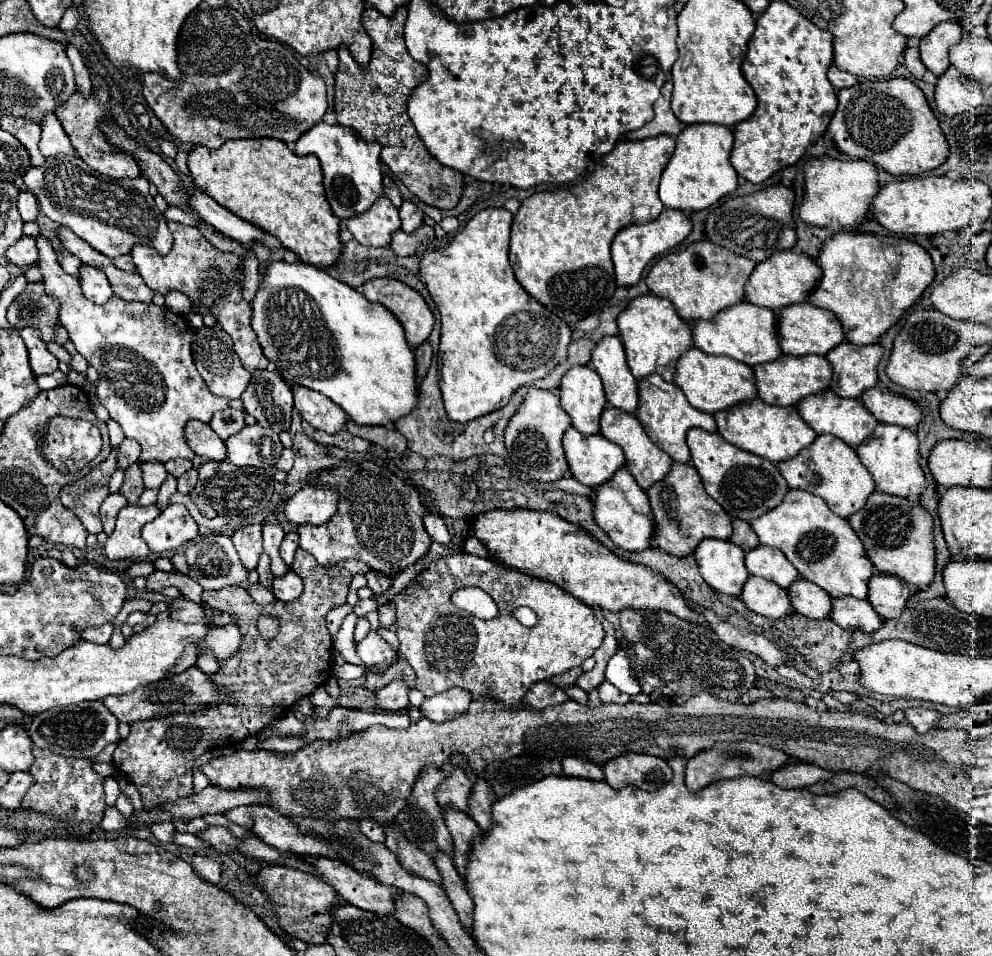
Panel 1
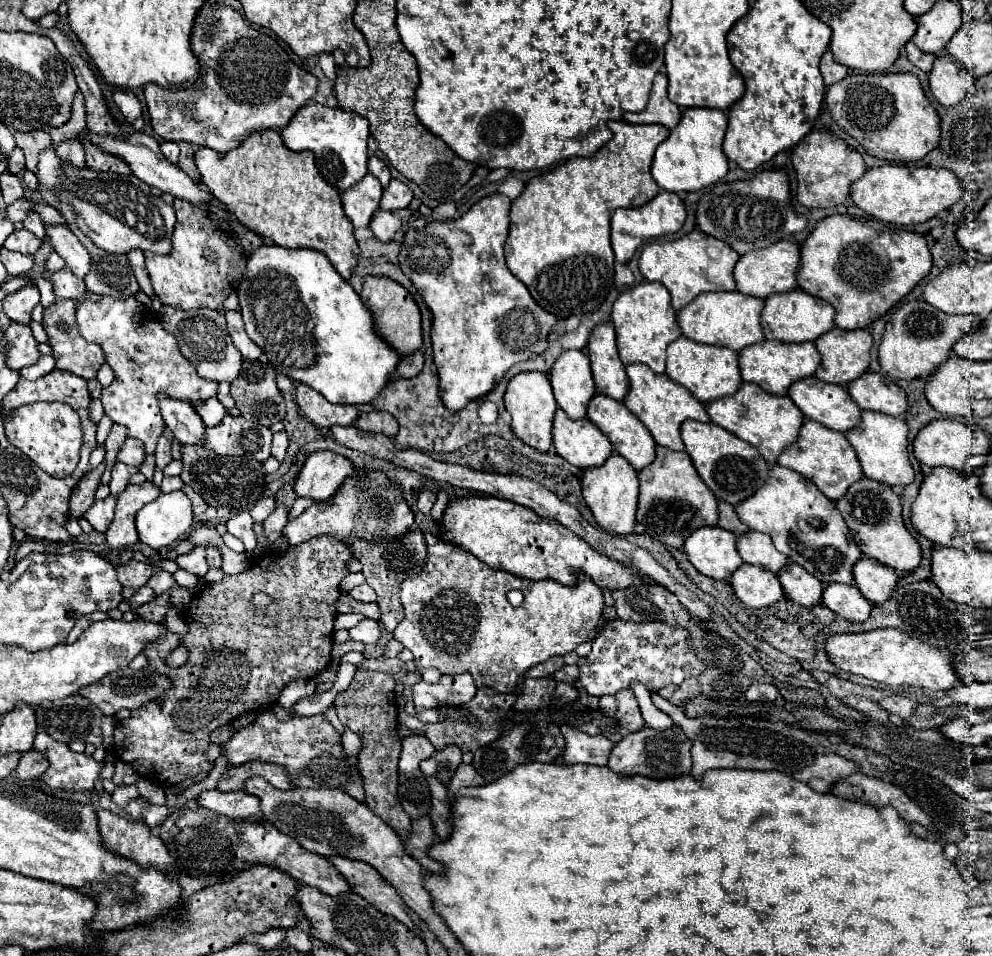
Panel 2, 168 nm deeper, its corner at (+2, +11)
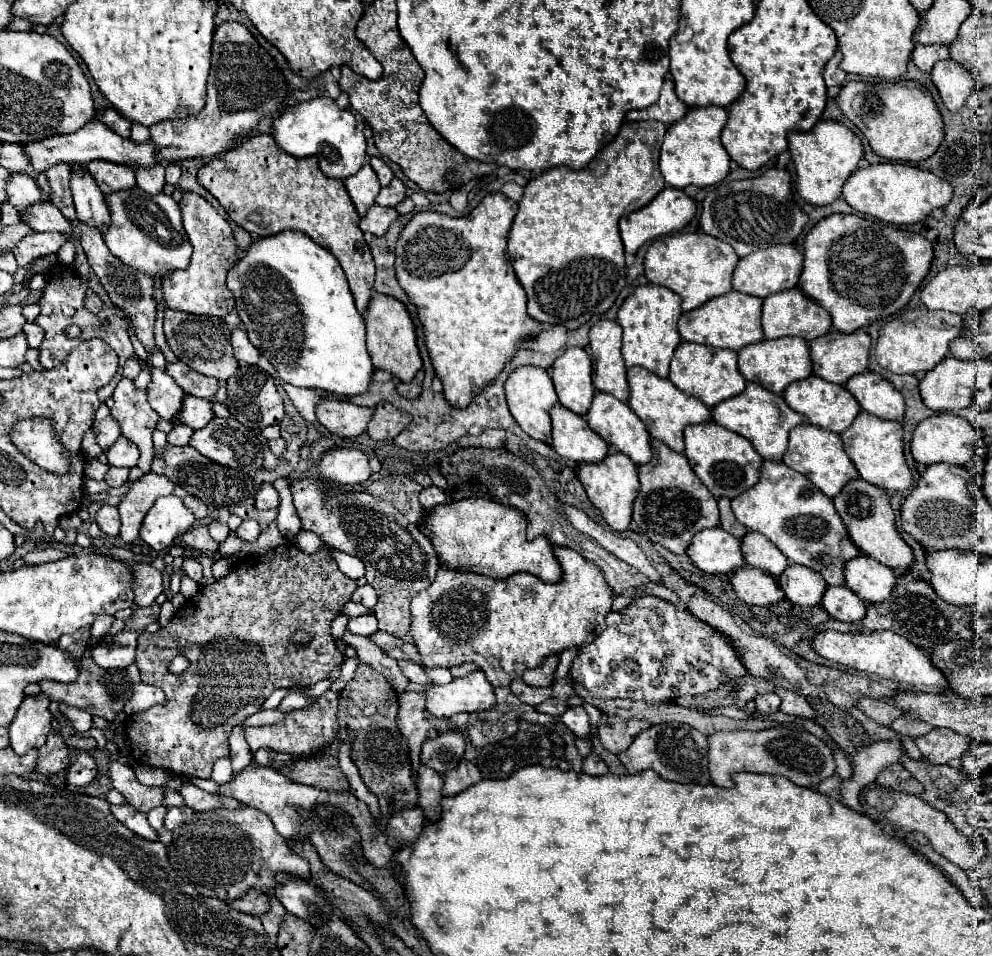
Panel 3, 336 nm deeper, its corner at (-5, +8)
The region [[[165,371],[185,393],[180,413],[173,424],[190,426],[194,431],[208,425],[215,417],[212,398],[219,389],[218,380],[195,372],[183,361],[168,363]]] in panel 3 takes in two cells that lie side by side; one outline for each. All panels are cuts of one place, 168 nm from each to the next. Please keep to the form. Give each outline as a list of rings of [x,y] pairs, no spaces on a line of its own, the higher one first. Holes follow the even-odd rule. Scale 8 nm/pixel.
[[[176,361],[174,364],[168,363],[165,371],[174,378],[176,384],[184,390],[185,394],[191,394],[191,396],[203,397],[205,400],[212,401],[214,394],[219,389],[216,378],[195,372],[183,361]]]
[[[185,394],[180,413],[173,424],[190,426],[194,431],[203,428],[215,417],[212,404],[212,401],[205,400],[203,397]]]

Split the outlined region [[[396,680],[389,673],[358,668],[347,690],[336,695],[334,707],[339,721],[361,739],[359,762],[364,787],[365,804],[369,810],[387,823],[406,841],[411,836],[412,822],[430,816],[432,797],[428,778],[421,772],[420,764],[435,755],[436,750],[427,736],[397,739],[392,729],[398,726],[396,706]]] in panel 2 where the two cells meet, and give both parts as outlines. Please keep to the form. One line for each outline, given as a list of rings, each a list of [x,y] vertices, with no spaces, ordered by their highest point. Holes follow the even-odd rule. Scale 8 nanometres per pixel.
[[[358,668],[347,690],[336,695],[334,707],[339,721],[349,727],[361,739],[361,750],[356,763],[359,762],[364,787],[365,804],[369,810],[387,823],[389,827],[406,841],[411,836],[412,822],[409,815],[401,808],[398,801],[398,763],[401,756],[401,740],[394,737],[392,729],[398,726],[398,709],[396,706],[396,680],[389,673]]]
[[[427,736],[405,737],[401,740],[398,763],[398,801],[411,822],[430,816],[432,797],[428,778],[421,772],[420,764],[435,755],[436,750]]]

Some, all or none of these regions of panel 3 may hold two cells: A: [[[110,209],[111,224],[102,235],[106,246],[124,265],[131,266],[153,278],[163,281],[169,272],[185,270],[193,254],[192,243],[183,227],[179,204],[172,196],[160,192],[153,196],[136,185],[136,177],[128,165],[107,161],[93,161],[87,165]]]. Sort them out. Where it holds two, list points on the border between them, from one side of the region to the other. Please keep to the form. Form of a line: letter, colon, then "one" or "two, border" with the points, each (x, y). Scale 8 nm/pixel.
A: two, border (135, 185), (120, 189), (105, 195)

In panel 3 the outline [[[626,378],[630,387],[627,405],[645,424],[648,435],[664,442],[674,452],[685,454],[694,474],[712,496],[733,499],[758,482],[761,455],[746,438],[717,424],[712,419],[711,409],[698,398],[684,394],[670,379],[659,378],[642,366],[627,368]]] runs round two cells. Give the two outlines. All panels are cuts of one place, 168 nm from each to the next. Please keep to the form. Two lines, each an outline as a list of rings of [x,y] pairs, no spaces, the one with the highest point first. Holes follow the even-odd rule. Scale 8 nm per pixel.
[[[642,366],[627,368],[626,378],[628,387],[630,387],[627,405],[645,424],[651,439],[664,442],[674,452],[683,453],[685,450],[684,430],[686,426],[702,424],[712,419],[711,409],[708,409],[698,398],[678,390],[668,378],[659,378],[658,375]]]
[[[714,419],[702,424],[686,426],[684,441],[683,454],[689,460],[694,474],[717,499],[736,498],[758,482],[761,463],[763,462],[761,455],[754,450],[754,446],[746,438],[720,426]]]

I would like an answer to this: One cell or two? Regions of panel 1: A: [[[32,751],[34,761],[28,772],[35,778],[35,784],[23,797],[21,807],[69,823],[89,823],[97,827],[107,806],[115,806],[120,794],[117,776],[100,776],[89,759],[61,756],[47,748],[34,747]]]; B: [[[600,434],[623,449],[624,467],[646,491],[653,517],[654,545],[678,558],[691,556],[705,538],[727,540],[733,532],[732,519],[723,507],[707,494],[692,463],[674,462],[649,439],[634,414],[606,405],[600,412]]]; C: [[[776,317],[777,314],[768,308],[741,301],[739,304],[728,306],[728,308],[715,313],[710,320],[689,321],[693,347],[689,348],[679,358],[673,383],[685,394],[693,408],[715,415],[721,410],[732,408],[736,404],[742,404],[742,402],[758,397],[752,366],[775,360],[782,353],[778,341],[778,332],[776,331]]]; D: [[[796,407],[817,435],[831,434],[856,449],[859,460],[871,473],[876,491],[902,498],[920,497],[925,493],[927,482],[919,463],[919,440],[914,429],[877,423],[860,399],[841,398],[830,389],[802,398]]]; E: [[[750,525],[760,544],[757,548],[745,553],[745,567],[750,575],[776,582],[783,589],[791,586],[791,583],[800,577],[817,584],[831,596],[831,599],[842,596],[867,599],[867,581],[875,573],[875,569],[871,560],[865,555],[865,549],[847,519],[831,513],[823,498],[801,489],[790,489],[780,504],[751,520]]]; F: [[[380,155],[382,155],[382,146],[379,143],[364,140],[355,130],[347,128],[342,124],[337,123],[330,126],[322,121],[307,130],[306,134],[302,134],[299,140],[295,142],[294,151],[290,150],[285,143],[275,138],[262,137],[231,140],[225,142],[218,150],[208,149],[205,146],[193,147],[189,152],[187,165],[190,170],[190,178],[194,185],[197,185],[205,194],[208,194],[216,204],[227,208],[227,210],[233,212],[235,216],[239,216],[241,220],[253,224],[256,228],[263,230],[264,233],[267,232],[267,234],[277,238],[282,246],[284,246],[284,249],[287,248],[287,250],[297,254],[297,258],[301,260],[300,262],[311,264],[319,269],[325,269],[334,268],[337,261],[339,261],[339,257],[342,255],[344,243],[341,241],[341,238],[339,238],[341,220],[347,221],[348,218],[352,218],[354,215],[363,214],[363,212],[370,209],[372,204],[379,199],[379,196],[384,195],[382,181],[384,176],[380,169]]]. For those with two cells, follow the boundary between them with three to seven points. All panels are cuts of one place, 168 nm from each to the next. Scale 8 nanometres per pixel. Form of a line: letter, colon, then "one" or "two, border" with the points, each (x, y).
A: two, border (104, 778), (103, 790), (107, 805)
B: two, border (673, 461), (666, 475), (656, 481), (646, 491)
C: two, border (693, 347), (710, 354), (728, 355), (751, 367)
D: two, border (877, 423), (870, 436), (856, 449)
E: two, border (760, 545), (776, 547), (797, 570), (800, 576)
F: two, border (293, 153), (313, 154), (317, 158), (321, 169), (325, 199), (330, 209), (341, 219)

